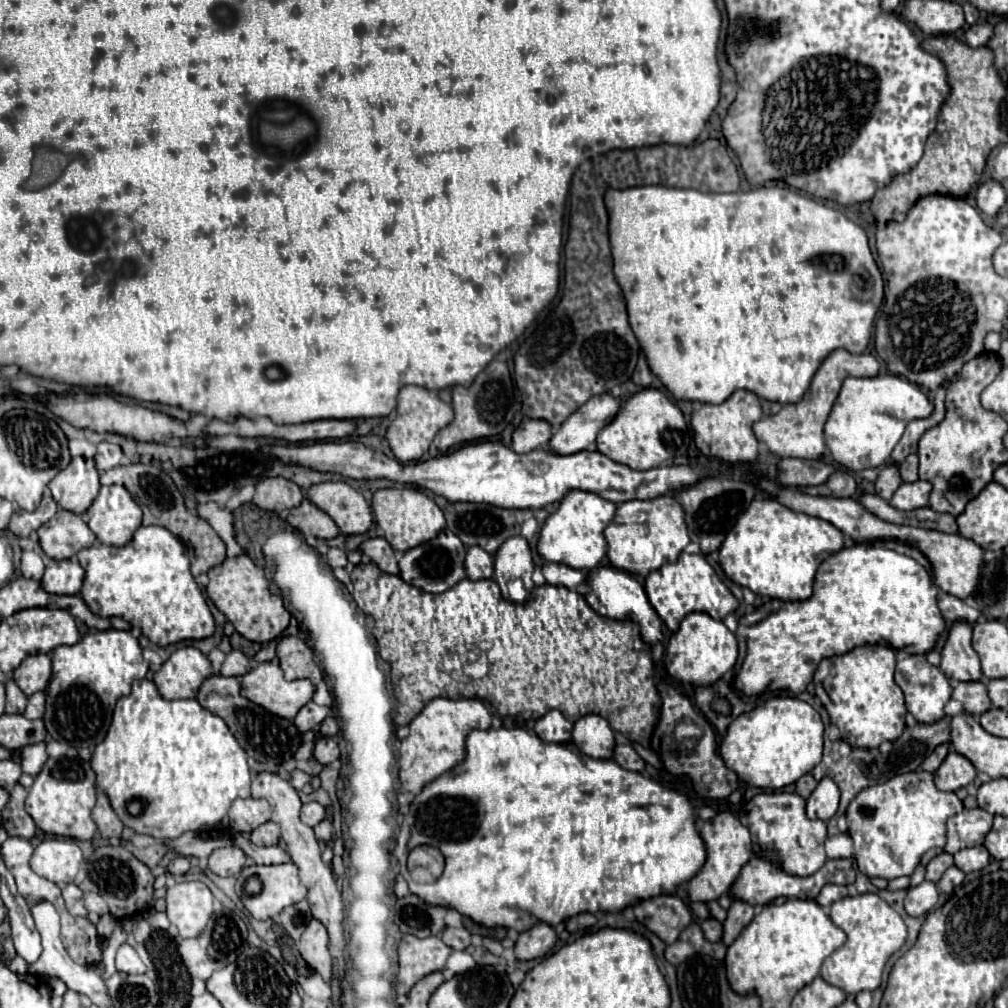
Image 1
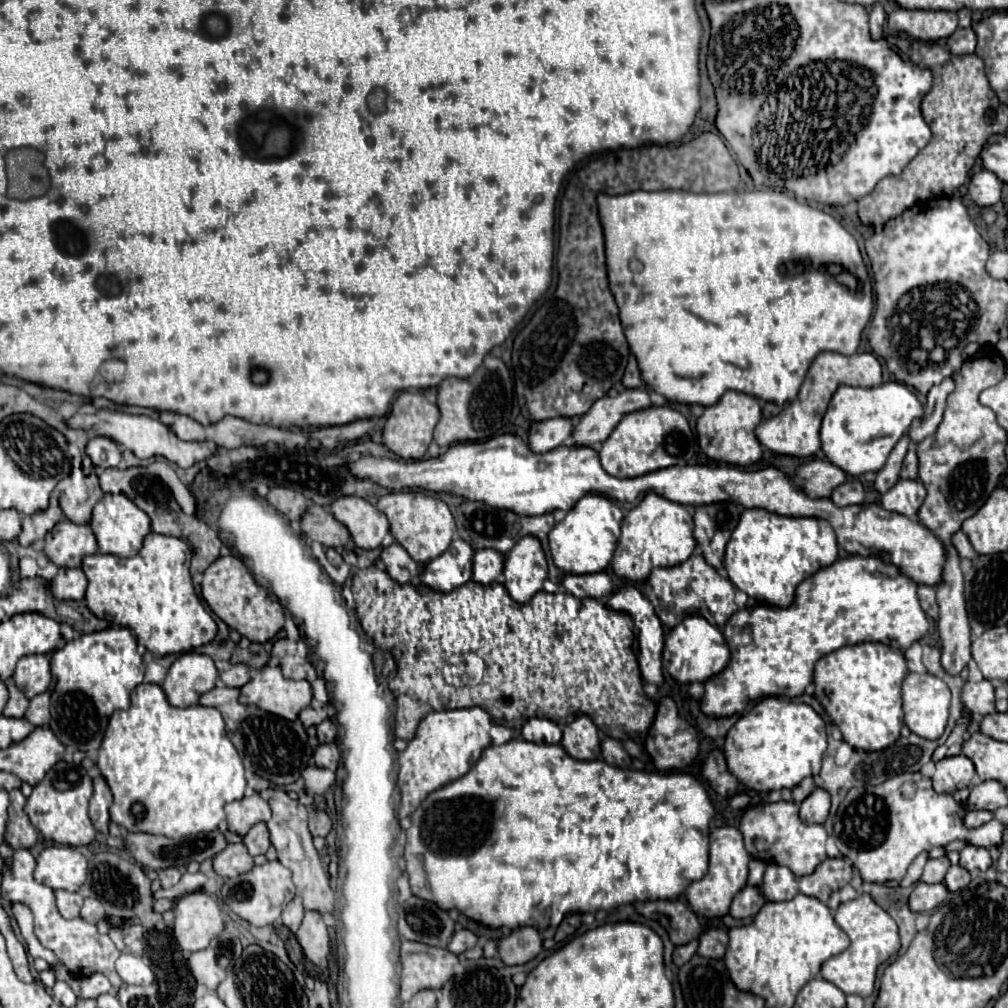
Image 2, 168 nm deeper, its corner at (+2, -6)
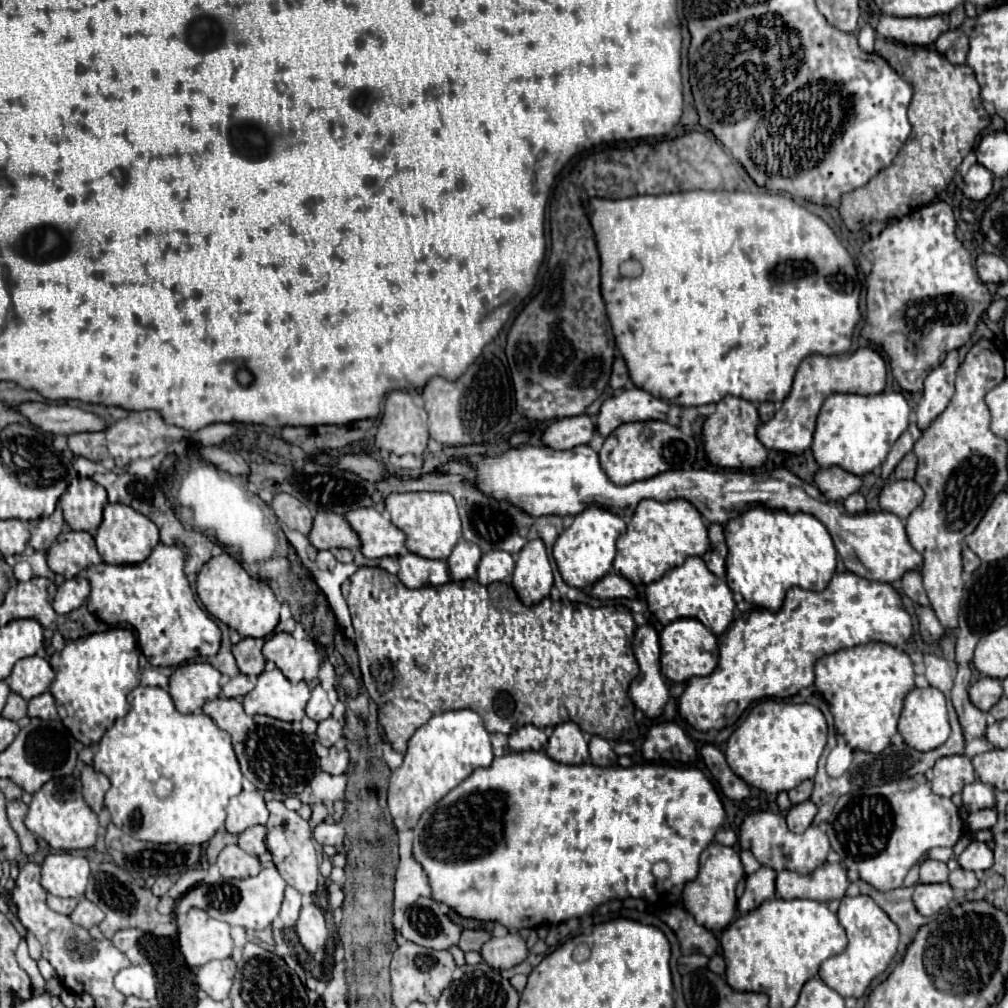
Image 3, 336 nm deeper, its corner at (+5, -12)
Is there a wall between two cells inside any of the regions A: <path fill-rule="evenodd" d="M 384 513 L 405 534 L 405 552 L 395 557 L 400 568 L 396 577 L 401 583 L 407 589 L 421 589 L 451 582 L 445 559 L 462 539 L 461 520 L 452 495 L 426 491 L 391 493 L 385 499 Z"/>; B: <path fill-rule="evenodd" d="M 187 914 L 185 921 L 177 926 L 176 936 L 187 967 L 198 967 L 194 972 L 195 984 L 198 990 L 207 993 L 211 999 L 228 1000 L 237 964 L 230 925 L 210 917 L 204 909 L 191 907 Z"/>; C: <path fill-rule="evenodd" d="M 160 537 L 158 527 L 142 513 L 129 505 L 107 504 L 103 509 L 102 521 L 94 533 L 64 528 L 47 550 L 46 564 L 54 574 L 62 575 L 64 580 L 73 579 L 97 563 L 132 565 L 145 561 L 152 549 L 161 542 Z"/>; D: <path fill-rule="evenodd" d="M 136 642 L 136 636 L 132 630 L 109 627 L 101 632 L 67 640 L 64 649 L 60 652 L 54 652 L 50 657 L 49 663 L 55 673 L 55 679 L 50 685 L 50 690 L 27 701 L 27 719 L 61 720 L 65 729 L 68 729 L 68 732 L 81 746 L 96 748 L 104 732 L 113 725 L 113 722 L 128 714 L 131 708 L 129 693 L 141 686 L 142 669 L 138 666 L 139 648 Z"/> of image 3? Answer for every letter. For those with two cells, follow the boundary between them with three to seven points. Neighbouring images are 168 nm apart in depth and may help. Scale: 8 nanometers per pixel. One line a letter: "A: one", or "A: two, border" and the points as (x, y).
A: two, border (405, 550), (426, 558), (444, 560)
B: two, border (233, 956), (208, 960), (198, 967)
C: two, border (94, 533), (94, 544), (102, 561)
D: two, border (49, 691), (53, 697), (59, 719)

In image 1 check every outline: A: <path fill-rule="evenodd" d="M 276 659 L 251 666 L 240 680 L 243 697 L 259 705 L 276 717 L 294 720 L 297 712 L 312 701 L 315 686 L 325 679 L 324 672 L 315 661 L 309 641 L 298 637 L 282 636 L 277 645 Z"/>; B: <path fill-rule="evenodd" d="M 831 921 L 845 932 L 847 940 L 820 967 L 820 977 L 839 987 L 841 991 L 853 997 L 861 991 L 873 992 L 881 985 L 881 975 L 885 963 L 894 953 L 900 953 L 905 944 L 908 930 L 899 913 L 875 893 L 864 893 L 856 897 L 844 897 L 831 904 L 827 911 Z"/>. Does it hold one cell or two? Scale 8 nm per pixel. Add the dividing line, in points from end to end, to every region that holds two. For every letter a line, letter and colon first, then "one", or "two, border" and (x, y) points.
A: two, border (276, 658), (280, 669), (289, 680), (306, 678), (314, 686)
B: one

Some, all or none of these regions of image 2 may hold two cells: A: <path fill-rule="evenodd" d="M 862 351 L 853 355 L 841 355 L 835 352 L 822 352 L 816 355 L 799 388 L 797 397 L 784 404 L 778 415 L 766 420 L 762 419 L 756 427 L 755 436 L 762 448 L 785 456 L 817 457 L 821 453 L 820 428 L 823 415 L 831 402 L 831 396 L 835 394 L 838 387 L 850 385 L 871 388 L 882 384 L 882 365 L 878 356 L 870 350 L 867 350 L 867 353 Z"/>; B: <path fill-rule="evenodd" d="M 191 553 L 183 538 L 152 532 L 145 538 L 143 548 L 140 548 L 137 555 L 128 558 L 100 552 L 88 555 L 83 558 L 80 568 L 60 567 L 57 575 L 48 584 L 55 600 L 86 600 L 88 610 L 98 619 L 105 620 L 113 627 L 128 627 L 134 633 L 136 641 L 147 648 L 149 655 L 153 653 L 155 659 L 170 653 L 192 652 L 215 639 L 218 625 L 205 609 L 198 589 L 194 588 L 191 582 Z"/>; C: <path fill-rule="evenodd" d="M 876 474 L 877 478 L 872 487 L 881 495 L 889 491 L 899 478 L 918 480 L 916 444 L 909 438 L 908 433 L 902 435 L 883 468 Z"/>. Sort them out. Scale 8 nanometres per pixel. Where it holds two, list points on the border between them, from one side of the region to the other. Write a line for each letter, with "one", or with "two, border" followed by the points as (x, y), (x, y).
A: one
B: two, border (81, 568), (87, 579), (84, 599)
C: two, border (912, 442), (907, 447), (902, 460), (899, 471), (900, 477)

